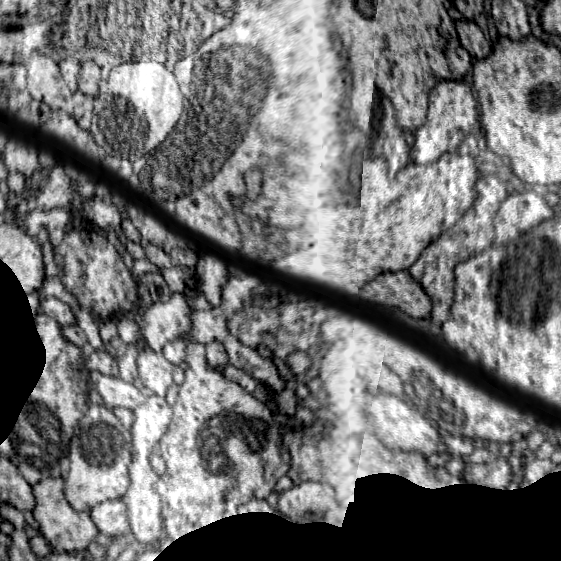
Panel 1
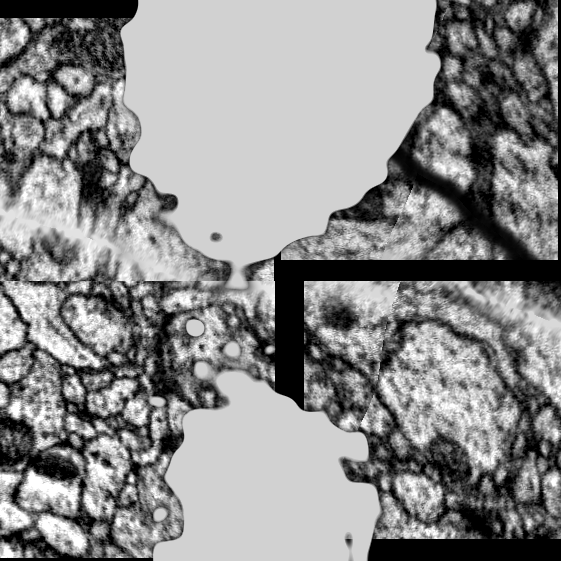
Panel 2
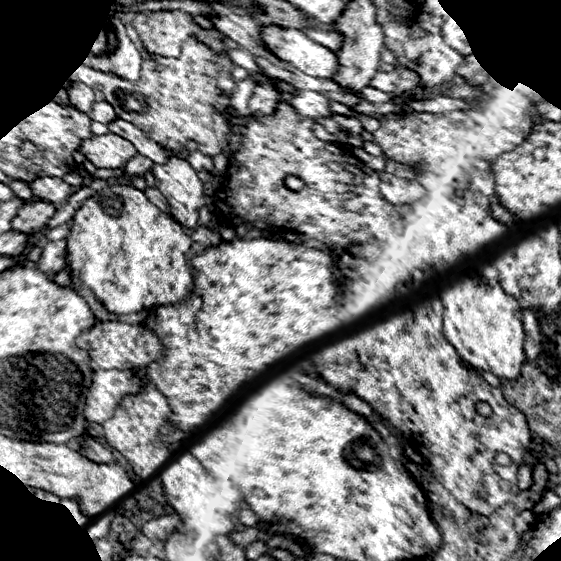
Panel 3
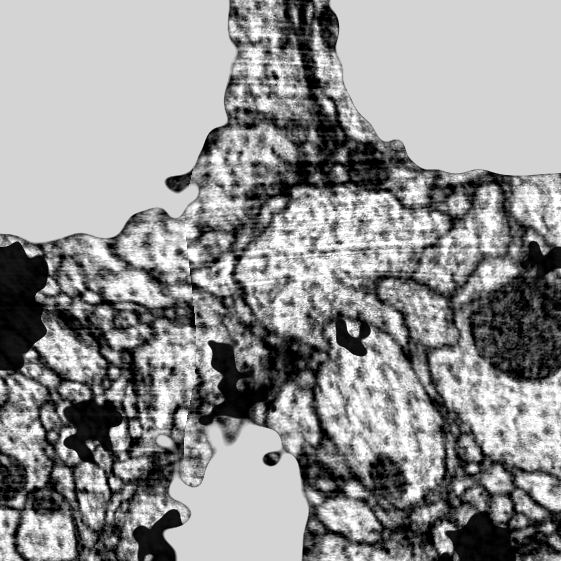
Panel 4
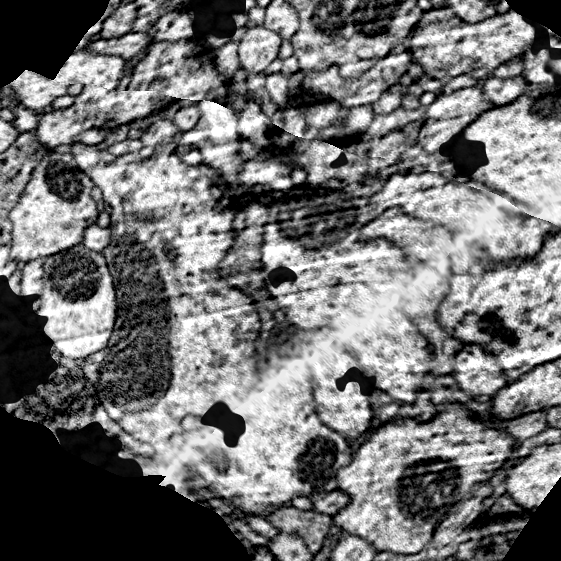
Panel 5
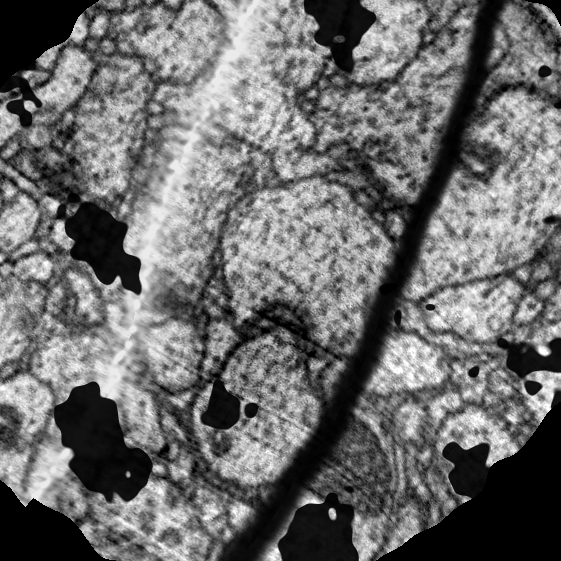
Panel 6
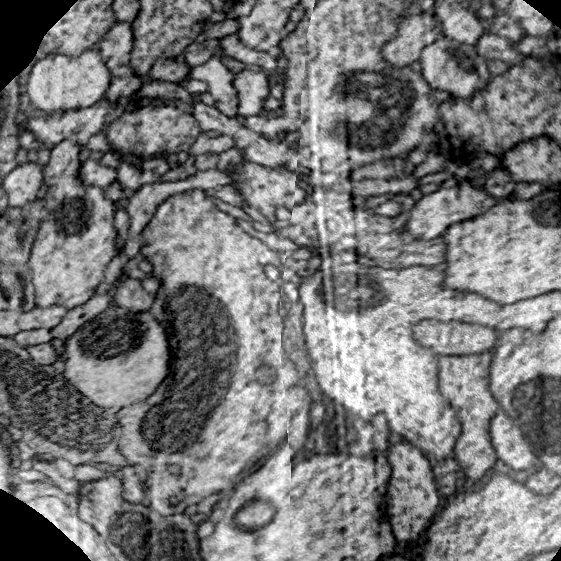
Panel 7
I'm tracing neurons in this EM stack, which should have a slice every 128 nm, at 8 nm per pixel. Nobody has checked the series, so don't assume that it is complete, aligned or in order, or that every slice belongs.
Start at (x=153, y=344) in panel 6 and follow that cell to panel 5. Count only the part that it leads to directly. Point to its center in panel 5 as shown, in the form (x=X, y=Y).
(x=449, y=116)

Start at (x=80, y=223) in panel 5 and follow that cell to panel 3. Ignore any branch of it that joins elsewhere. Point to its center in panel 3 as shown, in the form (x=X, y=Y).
(x=534, y=178)

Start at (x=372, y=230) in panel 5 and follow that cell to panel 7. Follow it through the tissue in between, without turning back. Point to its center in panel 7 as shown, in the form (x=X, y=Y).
(x=442, y=338)

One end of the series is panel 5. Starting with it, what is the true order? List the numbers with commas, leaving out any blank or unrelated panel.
5, 1, 7, 2, 4, 3, 6

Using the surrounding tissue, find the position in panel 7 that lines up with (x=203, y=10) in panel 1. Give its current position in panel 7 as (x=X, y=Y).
(x=104, y=462)

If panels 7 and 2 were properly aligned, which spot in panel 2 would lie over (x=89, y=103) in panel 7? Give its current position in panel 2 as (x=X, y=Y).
(x=28, y=313)

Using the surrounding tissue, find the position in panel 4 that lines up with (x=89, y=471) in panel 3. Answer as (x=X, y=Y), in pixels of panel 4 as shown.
(x=552, y=231)

